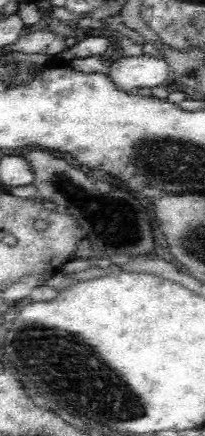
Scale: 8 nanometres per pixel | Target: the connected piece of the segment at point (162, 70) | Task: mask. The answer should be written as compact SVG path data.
M143 54L116 61L104 73L107 82L111 83L115 90L127 95L138 95L137 89L165 85L169 71L170 68L163 57L157 59Z

